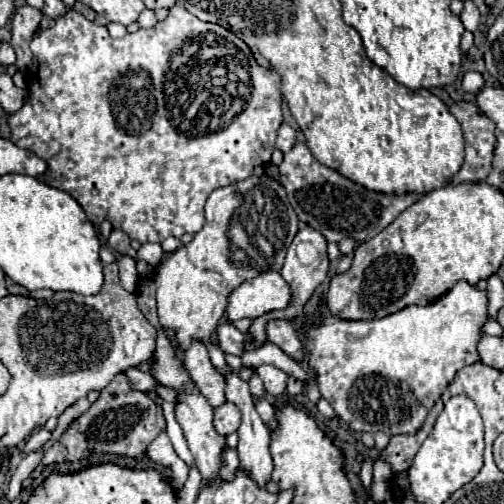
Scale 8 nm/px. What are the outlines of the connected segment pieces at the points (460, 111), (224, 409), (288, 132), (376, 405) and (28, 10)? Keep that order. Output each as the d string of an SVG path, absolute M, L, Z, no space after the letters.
M466 101L454 103L450 111L460 121L466 139L464 165L458 175L454 175L454 183L484 181L492 169L492 153L496 145L494 121L480 115L476 105Z
M224 403L218 409L214 409L214 427L220 435L234 433L240 427L240 411L234 407L234 403Z
M284 123L284 125L278 129L276 147L278 147L282 153L286 153L286 151L290 151L290 147L294 147L294 143L296 143L296 131L294 131L290 125Z
M458 281L448 293L444 293L440 299L432 301L430 305L424 305L424 307L412 305L412 307L406 307L406 309L402 309L402 311L398 311L398 313L392 313L392 315L388 315L388 317L384 317L384 319L344 321L344 319L338 319L338 317L334 317L334 315L330 315L330 317L326 317L326 319L320 319L320 321L316 323L316 327L306 333L306 341L308 341L308 345L306 345L306 349L308 349L308 365L318 373L316 383L318 383L318 387L320 387L322 397L330 401L330 405L332 405L334 411L336 411L336 415L338 415L344 423L348 423L354 431L370 431L370 433L384 431L384 433L390 435L390 437L392 437L392 435L414 435L414 433L418 433L418 431L422 429L422 423L424 423L428 411L430 411L432 405L440 399L442 391L452 383L454 375L456 375L462 367L472 365L472 363L476 363L476 361L480 359L480 357L478 357L478 351L476 351L476 345L478 345L480 337L482 337L482 325L486 323L486 319L488 319L488 297L486 297L486 291L474 287L474 285L466 283L466 281Z
M30 5L20 7L14 13L14 17L12 17L12 39L10 39L10 45L16 51L16 67L20 71L26 71L28 65L32 63L32 53L28 51L28 43L30 43L34 31L40 25L40 19L42 19L42 11L34 9Z

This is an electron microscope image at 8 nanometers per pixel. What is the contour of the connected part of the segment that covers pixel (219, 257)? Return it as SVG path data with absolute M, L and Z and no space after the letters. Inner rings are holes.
M252 175L244 181L238 181L238 183L232 183L228 187L220 187L220 189L212 191L208 201L206 201L204 229L198 231L188 245L178 247L168 259L164 259L156 267L157 314L160 317L162 327L172 329L176 333L174 335L176 345L182 351L186 351L190 347L190 343L194 339L198 339L206 345L212 365L216 369L220 369L220 373L232 373L234 369L228 367L222 349L210 341L210 335L214 333L214 329L218 327L218 323L226 311L228 295L242 281L254 279L258 273L280 271L284 257L286 257L286 249L290 247L296 231L298 231L298 217L286 199L284 187L266 175L262 175L262 177Z

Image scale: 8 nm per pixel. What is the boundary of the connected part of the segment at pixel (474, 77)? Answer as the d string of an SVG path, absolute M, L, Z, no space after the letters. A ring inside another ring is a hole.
M466 71L462 77L462 89L468 93L478 93L484 85L484 79L478 71Z

